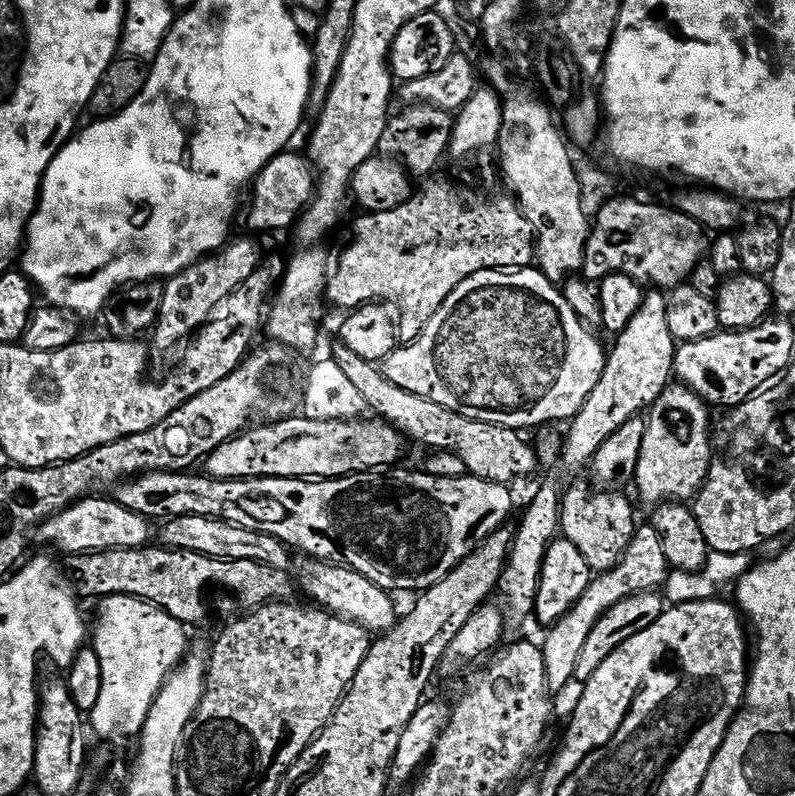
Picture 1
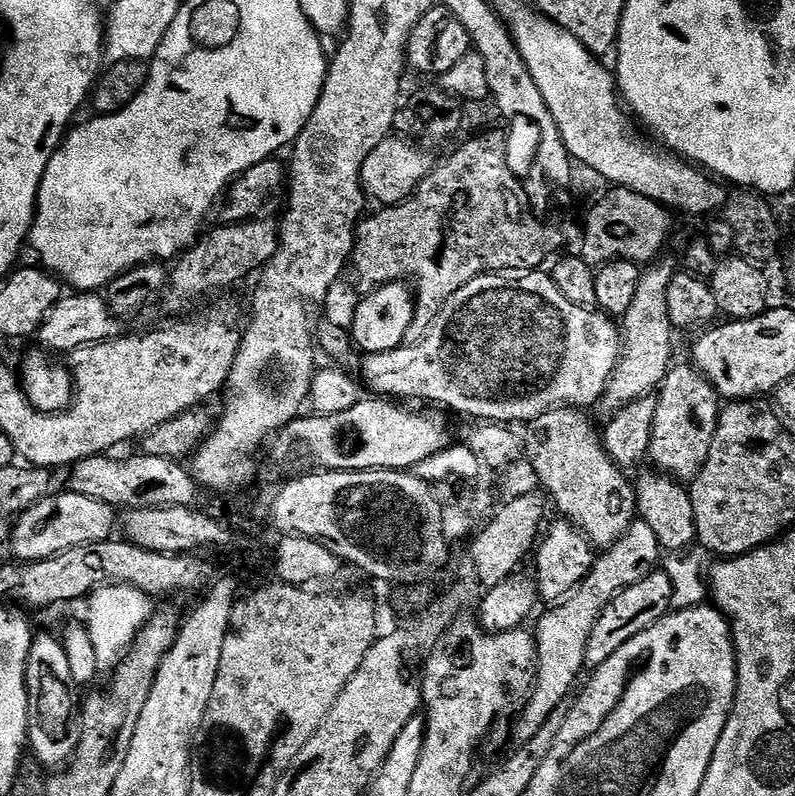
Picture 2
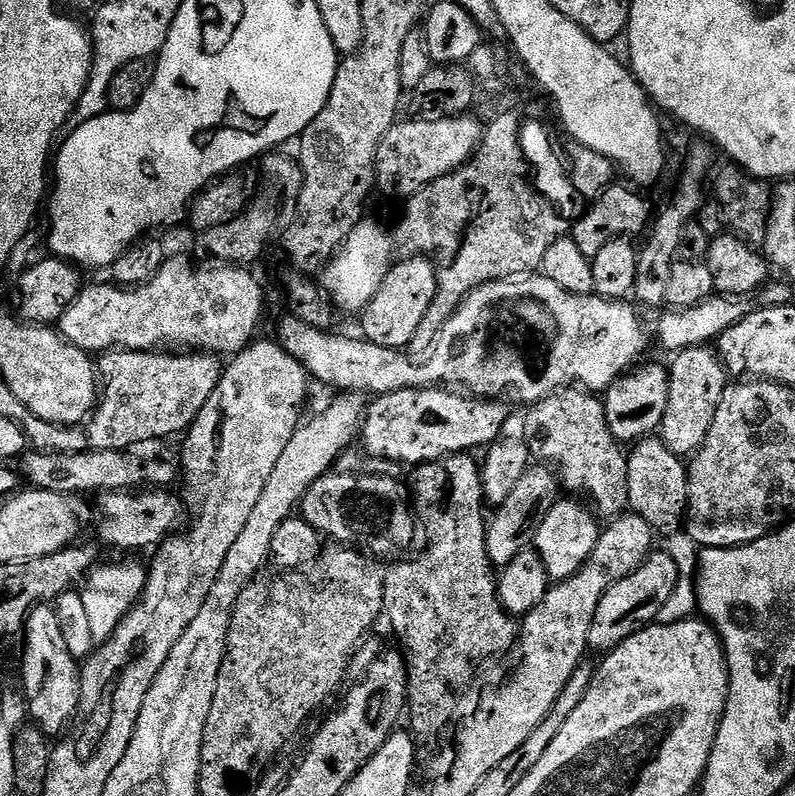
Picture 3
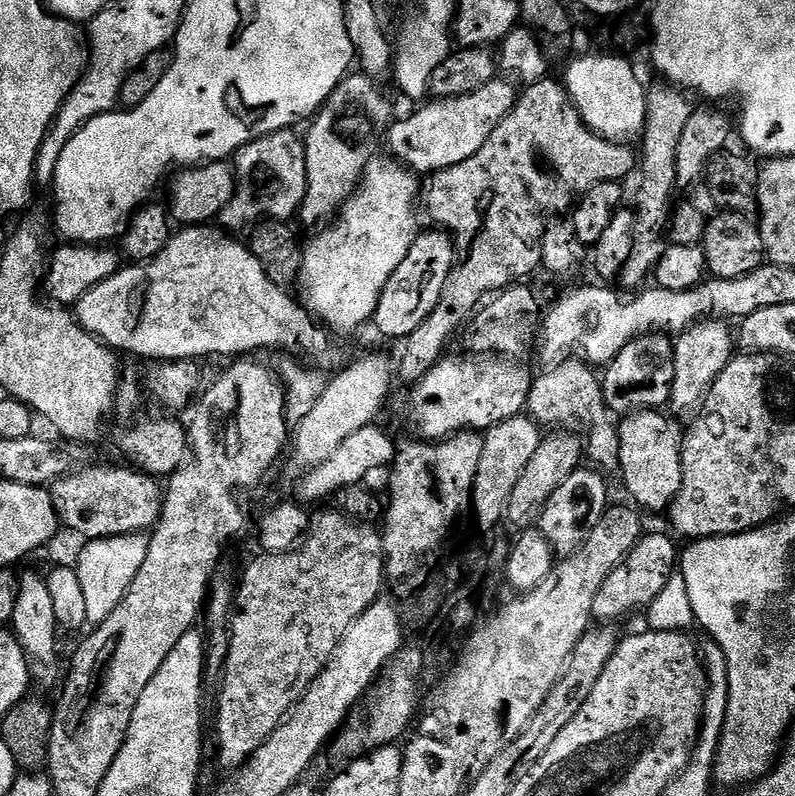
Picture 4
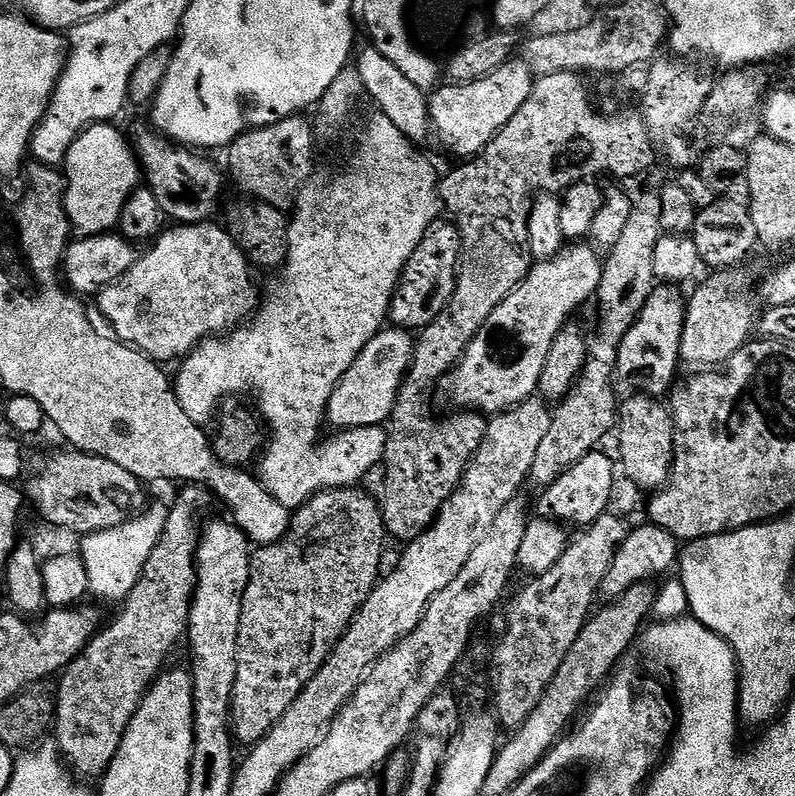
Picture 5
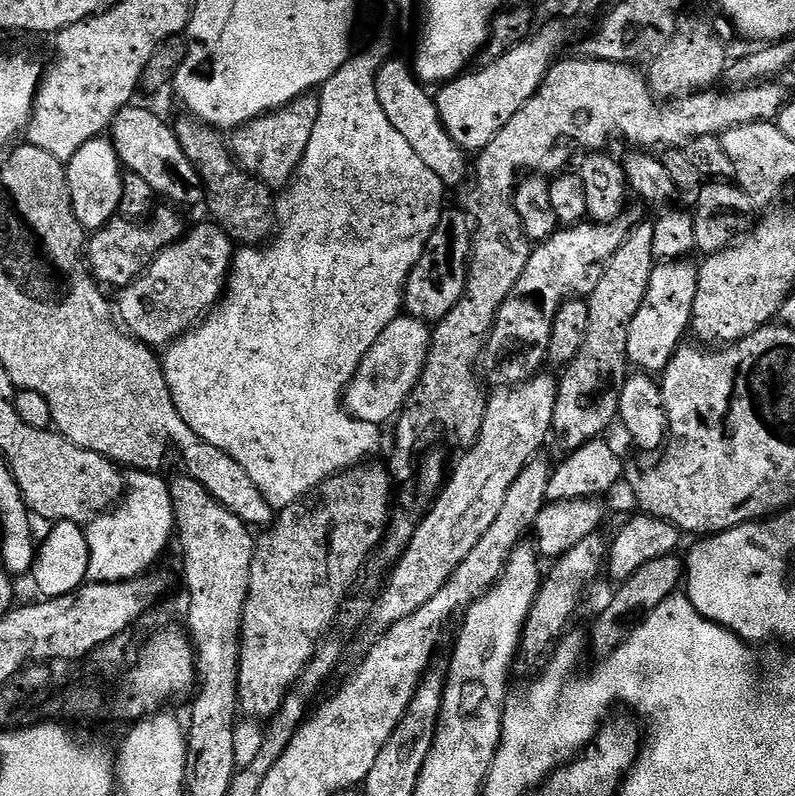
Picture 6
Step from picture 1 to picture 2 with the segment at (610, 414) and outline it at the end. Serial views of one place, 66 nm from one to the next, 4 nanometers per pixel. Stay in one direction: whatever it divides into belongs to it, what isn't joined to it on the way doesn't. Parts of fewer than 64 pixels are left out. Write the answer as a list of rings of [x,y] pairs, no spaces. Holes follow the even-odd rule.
[[[660,254],[643,265],[638,278],[638,290],[630,301],[630,310],[622,317],[622,347],[616,368],[604,388],[602,405],[608,414],[614,414],[641,396],[659,389],[664,383],[669,368],[673,367],[672,333],[674,327],[667,312],[667,290],[678,273],[678,260],[667,254]]]

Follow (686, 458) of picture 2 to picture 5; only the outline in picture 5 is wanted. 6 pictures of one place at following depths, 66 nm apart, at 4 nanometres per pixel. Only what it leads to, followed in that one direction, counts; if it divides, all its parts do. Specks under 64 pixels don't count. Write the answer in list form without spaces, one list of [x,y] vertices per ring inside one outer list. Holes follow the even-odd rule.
[[[716,270],[705,284],[696,288],[693,296],[686,300],[684,329],[680,359],[683,367],[692,370],[716,370],[727,365],[731,356],[738,354],[749,343],[758,324],[758,312],[752,309],[754,284],[740,270]],[[749,335],[749,336],[748,336]],[[720,364],[720,365],[719,365]]]

